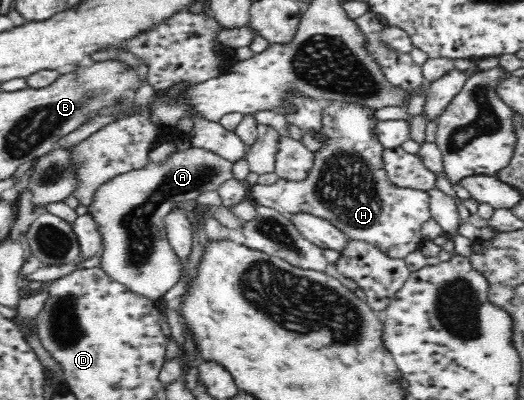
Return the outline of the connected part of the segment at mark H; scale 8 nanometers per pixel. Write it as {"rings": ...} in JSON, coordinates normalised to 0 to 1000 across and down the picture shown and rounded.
{"rings":[[[618,250],[616,273],[613,280],[613,310],[609,313],[607,355],[611,355],[611,370],[597,380],[595,415],[588,428],[584,445],[576,450],[550,450],[546,445],[531,443],[531,450],[523,460],[496,463],[492,458],[473,463],[471,493],[489,510],[490,518],[502,515],[523,523],[525,528],[536,530],[548,540],[592,535],[603,540],[615,550],[630,555],[637,568],[647,570],[666,598],[691,600],[695,608],[710,610],[719,623],[725,623],[737,640],[756,648],[771,648],[782,630],[794,630],[803,620],[807,610],[807,590],[803,588],[803,563],[813,558],[823,545],[823,530],[819,523],[819,480],[803,478],[798,473],[763,468],[752,453],[744,450],[737,425],[733,425],[733,363],[725,358],[718,330],[718,310],[725,305],[718,295],[718,273],[706,268],[706,263],[691,258],[676,258],[676,253],[647,253],[647,250]]]}

